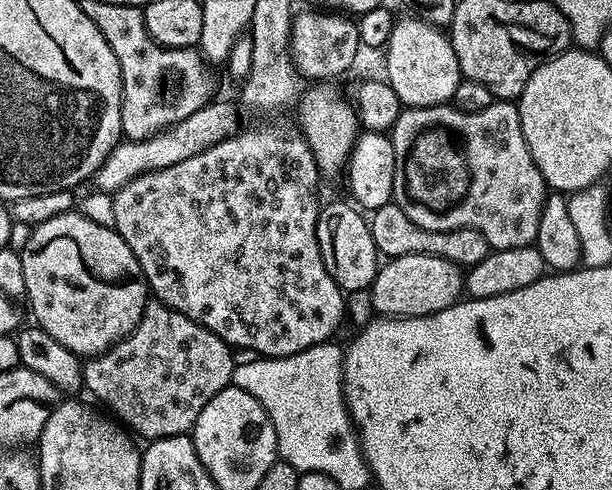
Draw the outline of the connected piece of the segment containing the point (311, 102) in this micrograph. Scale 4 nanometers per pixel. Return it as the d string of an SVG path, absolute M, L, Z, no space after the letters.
M317 82L300 93L296 101L297 124L300 135L309 143L309 149L313 151L313 157L317 163L318 173L340 173L349 163L349 151L353 148L359 135L357 122L357 110L348 99L345 100L332 88L332 83Z

